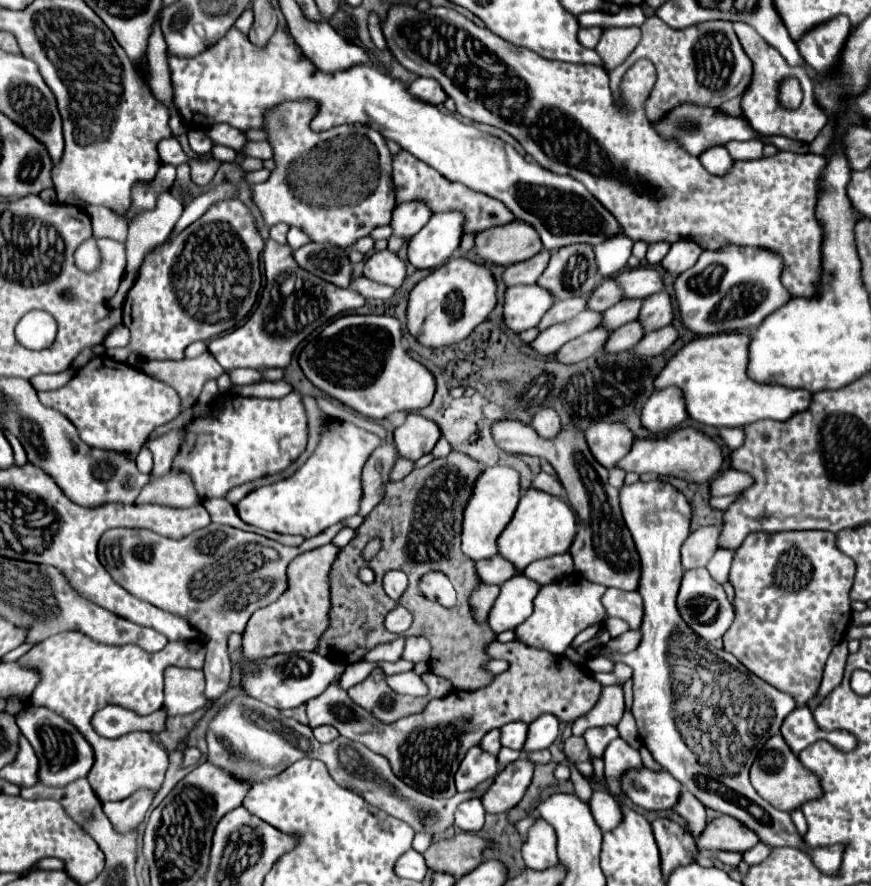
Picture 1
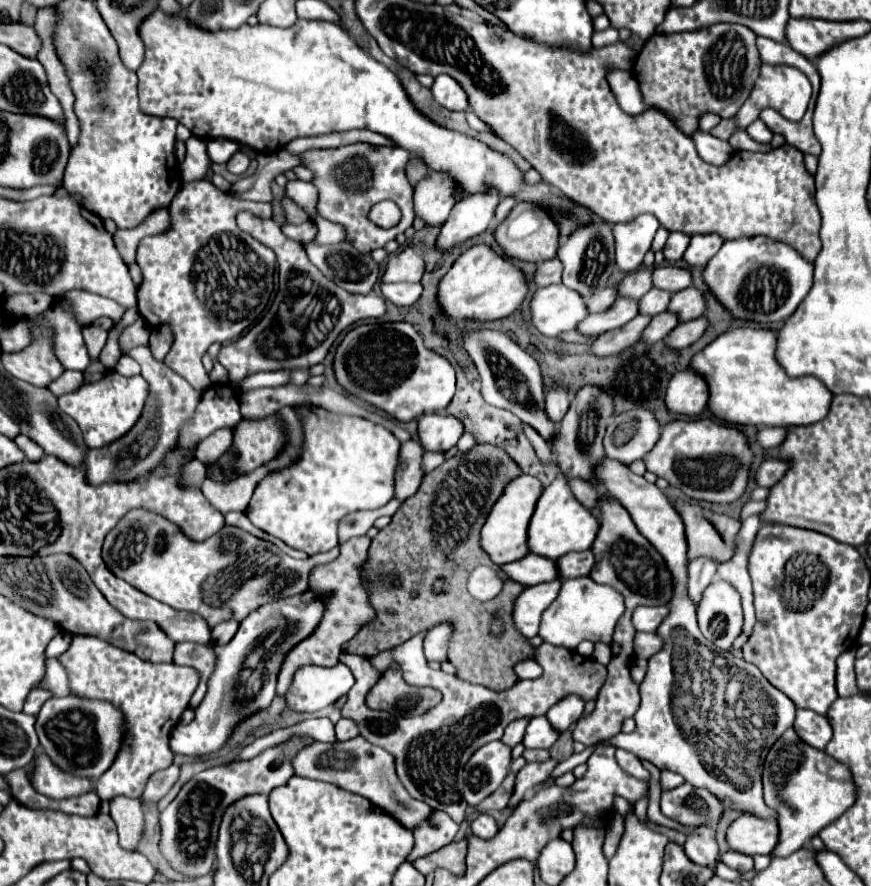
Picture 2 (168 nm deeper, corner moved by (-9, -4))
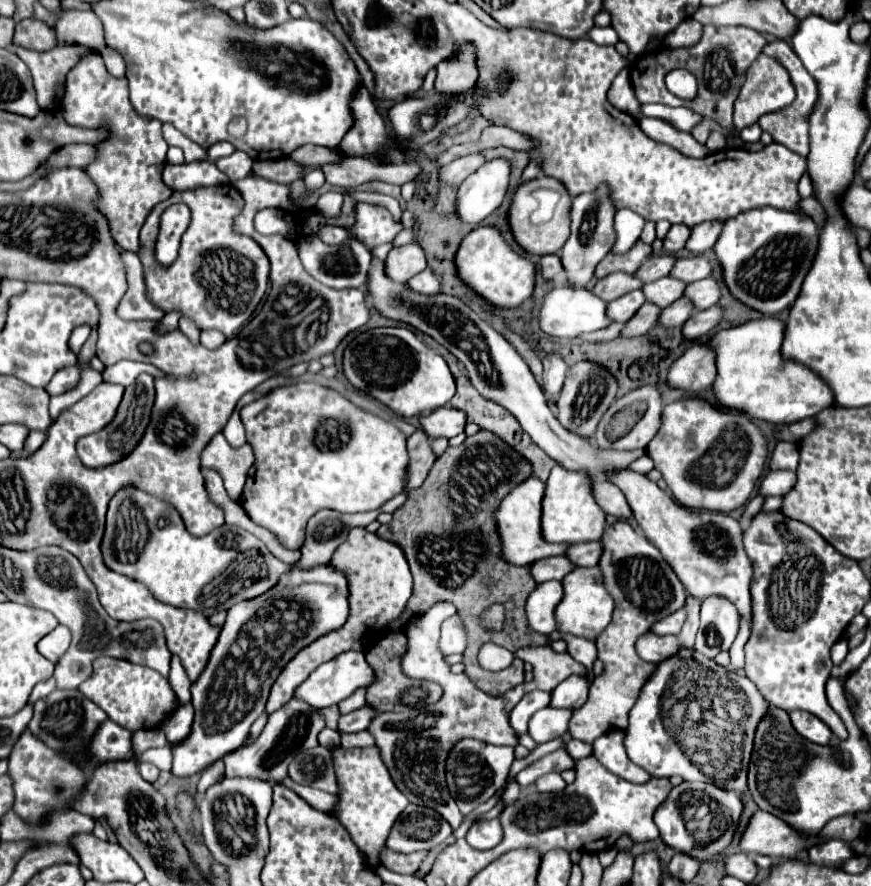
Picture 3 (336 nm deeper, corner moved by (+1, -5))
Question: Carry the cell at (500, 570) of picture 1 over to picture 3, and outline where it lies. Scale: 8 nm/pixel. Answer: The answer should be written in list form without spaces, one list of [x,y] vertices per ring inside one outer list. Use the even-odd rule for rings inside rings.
[[[544,557],[542,561],[534,561],[534,565],[530,565],[530,573],[534,577],[536,583],[544,583],[550,579],[562,579],[564,575],[568,575],[574,569],[574,565],[564,557]]]

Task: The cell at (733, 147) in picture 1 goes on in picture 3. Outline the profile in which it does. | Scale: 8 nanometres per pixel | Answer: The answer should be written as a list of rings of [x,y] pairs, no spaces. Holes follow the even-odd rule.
[[[704,25],[704,33],[700,41],[692,47],[678,47],[678,49],[668,49],[662,47],[654,53],[644,53],[638,55],[636,61],[630,65],[630,79],[632,87],[636,91],[636,99],[640,103],[660,103],[668,107],[688,107],[702,117],[708,117],[716,121],[720,127],[732,131],[732,137],[738,137],[738,131],[734,129],[732,121],[732,105],[740,93],[740,87],[744,85],[744,77],[752,61],[760,55],[766,39],[762,33],[742,27],[742,25],[730,25],[730,27],[714,27],[714,25]],[[672,69],[688,69],[696,79],[698,79],[698,97],[694,101],[680,99],[672,95],[666,85],[664,85],[664,75]]]

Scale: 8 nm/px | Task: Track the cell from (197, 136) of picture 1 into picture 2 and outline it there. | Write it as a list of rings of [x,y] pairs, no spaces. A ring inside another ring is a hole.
[[[220,138],[220,140],[210,140],[208,142],[208,156],[210,156],[212,162],[226,164],[232,158],[232,154],[236,154],[236,152],[240,152],[240,144],[232,142],[232,140]]]

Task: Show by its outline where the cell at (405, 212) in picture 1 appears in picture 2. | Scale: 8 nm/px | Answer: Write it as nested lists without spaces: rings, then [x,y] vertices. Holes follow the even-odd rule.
[[[430,170],[414,188],[416,216],[424,218],[426,224],[442,224],[456,204],[458,192],[462,192],[462,186],[448,172]]]

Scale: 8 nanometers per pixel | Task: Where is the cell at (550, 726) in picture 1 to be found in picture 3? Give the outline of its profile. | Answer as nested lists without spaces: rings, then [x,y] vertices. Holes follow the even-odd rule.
[[[568,677],[562,681],[554,691],[550,699],[550,707],[554,709],[578,709],[588,699],[588,683],[586,677]]]

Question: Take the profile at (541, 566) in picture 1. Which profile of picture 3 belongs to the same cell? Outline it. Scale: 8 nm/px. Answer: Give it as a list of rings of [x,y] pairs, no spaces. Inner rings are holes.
[[[590,541],[590,543],[578,543],[578,545],[570,545],[566,549],[566,557],[570,557],[570,561],[576,567],[594,567],[600,559],[602,547],[600,541]]]

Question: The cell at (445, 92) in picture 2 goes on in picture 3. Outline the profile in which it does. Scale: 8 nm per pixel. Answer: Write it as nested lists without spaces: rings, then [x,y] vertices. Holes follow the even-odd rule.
[[[462,45],[452,61],[442,61],[438,65],[438,75],[434,83],[436,93],[444,95],[468,95],[476,85],[476,65],[474,65],[474,47]]]

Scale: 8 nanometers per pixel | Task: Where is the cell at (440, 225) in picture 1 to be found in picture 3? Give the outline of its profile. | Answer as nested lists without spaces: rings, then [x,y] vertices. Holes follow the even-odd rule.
[[[506,159],[486,161],[458,187],[454,215],[468,225],[480,225],[504,199],[510,163]]]

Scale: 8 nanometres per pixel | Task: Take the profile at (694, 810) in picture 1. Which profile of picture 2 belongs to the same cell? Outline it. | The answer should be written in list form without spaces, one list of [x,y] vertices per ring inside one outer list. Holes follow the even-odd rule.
[[[690,828],[690,834],[684,844],[686,856],[700,866],[714,866],[718,858],[718,844],[714,840],[712,828]]]

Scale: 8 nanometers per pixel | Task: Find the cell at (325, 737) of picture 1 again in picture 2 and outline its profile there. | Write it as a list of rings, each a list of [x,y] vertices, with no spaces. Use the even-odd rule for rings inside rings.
[[[342,718],[338,724],[336,724],[336,736],[338,740],[350,740],[354,736],[358,736],[358,724],[354,720],[348,720],[348,718]]]

